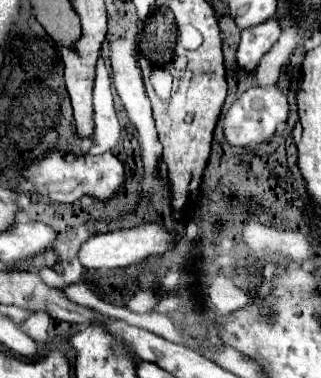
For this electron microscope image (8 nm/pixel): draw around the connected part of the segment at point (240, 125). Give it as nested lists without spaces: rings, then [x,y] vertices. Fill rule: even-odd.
[[[266,86],[266,88],[250,88],[246,90],[230,108],[226,120],[224,120],[224,134],[230,144],[234,146],[246,146],[252,142],[262,142],[270,138],[280,124],[286,124],[290,114],[290,102],[288,96],[278,86]]]

